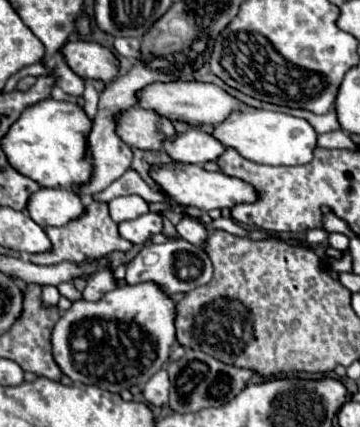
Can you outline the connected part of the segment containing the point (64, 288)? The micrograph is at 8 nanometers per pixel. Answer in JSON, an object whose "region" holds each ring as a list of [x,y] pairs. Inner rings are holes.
{"region":[[[67,281],[67,283],[59,283],[57,289],[59,289],[59,293],[61,293],[63,297],[67,297],[69,301],[77,301],[77,299],[81,299],[81,291],[77,291],[77,289],[73,287],[71,281]]]}

